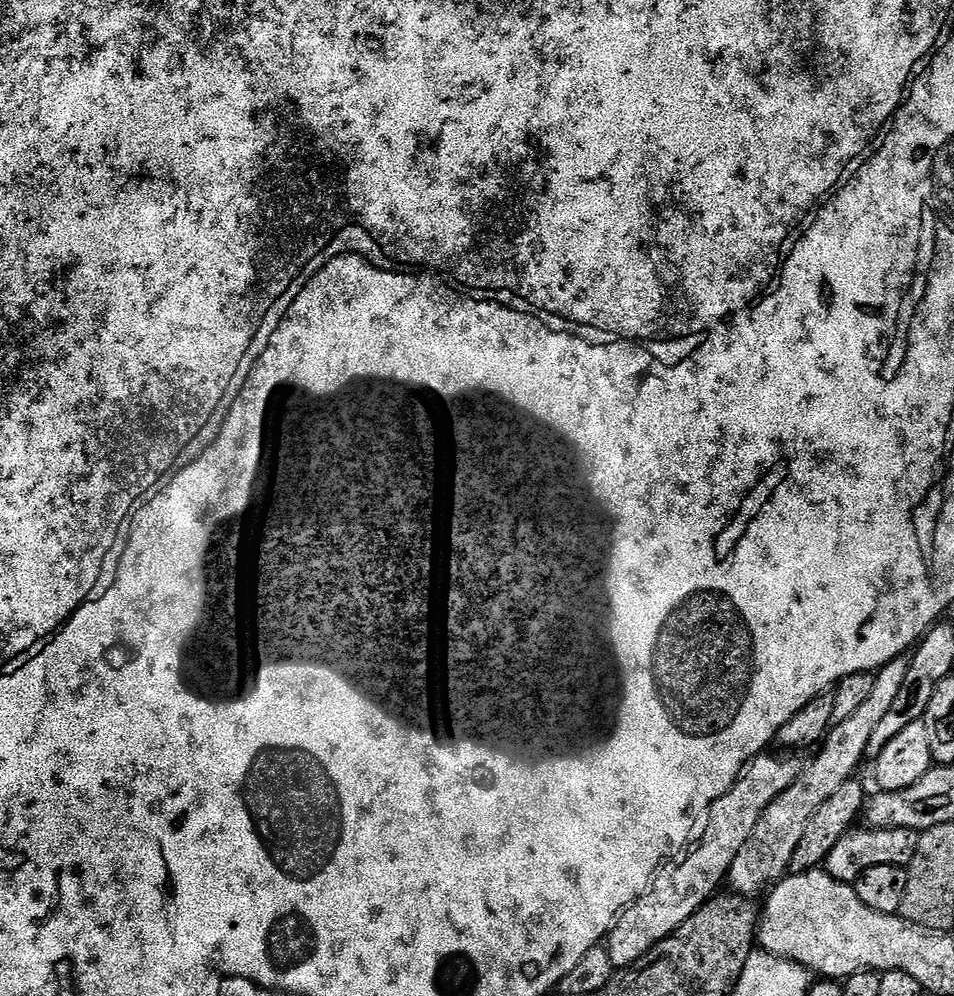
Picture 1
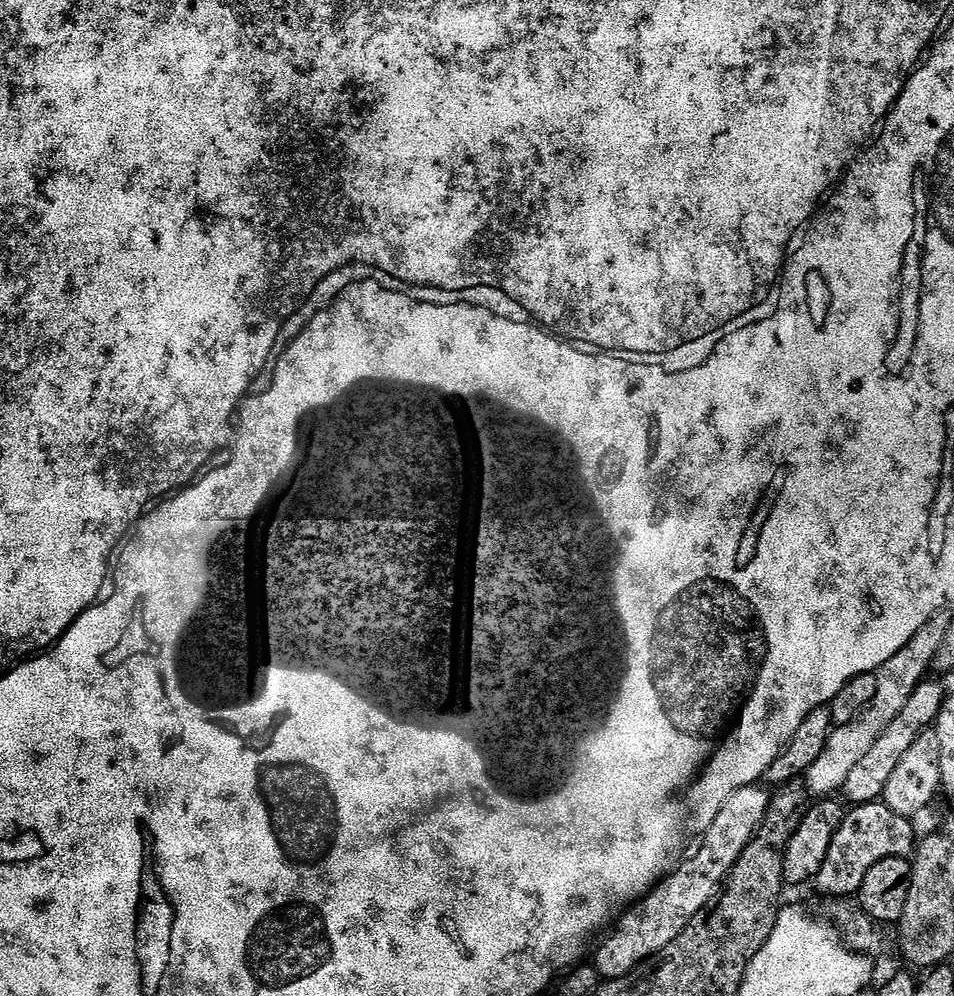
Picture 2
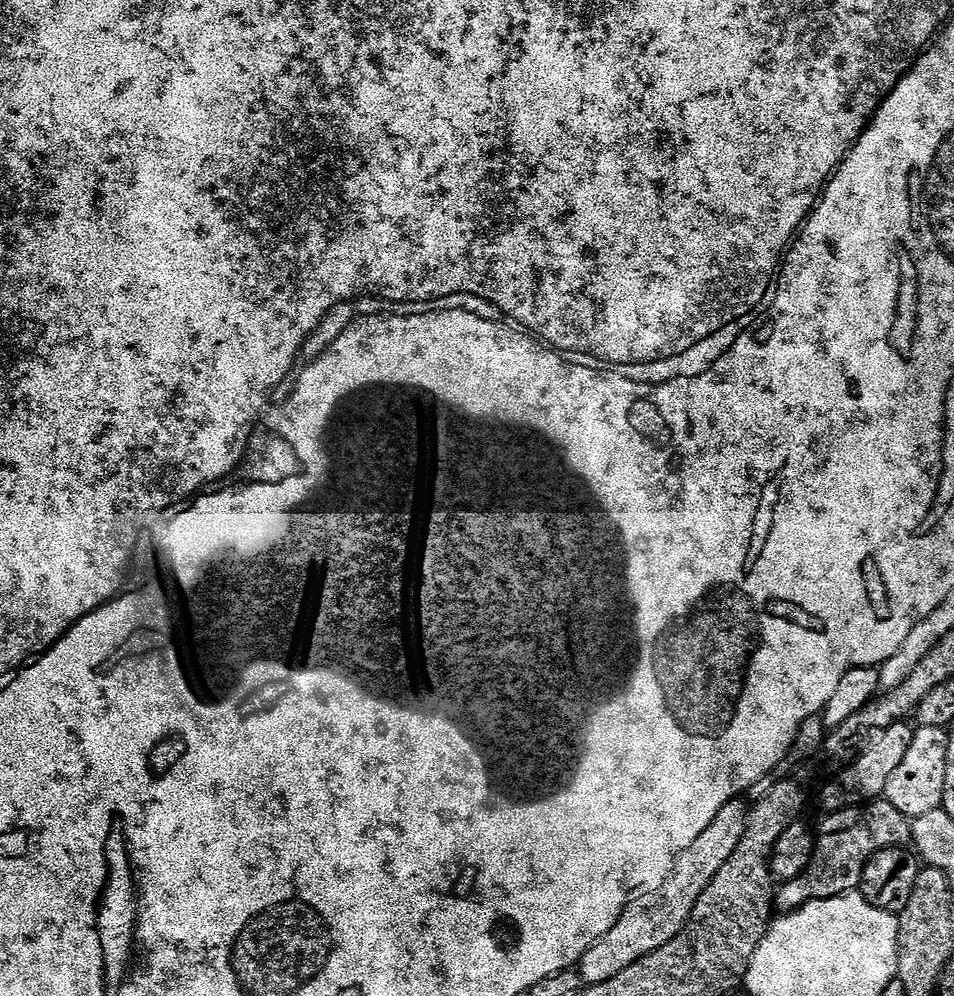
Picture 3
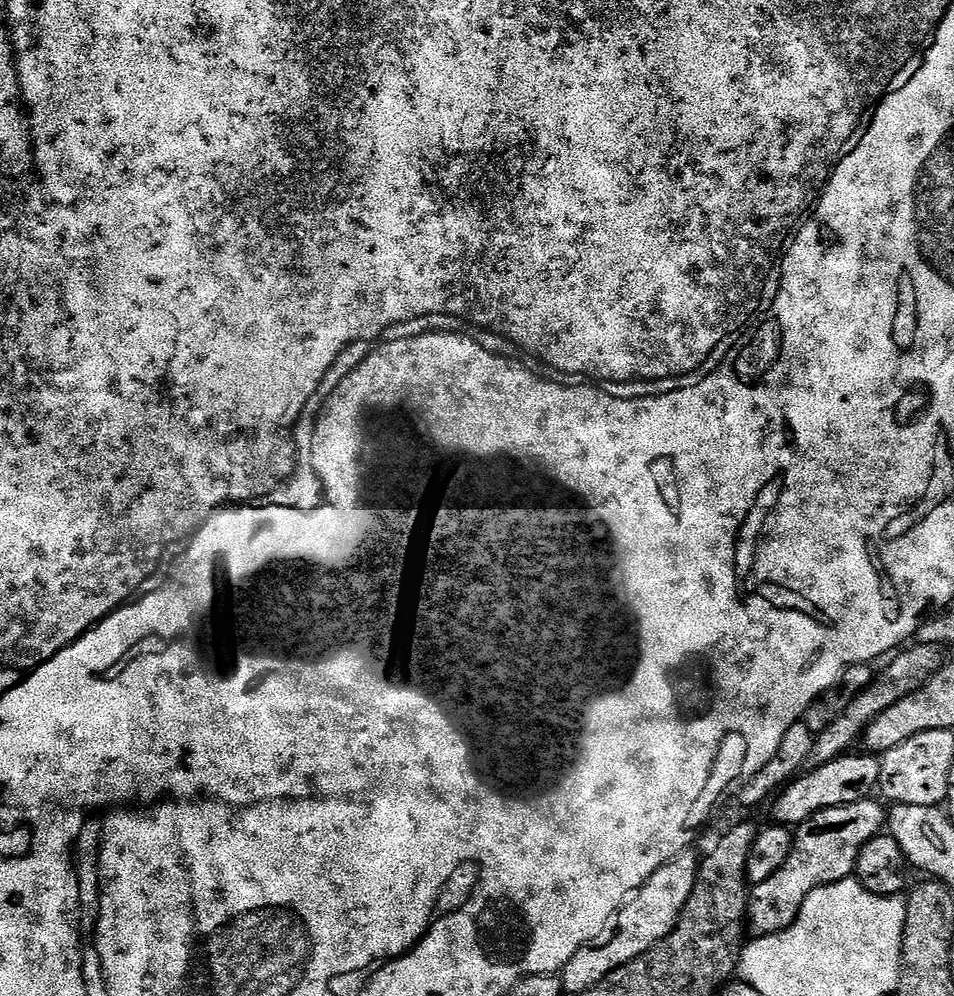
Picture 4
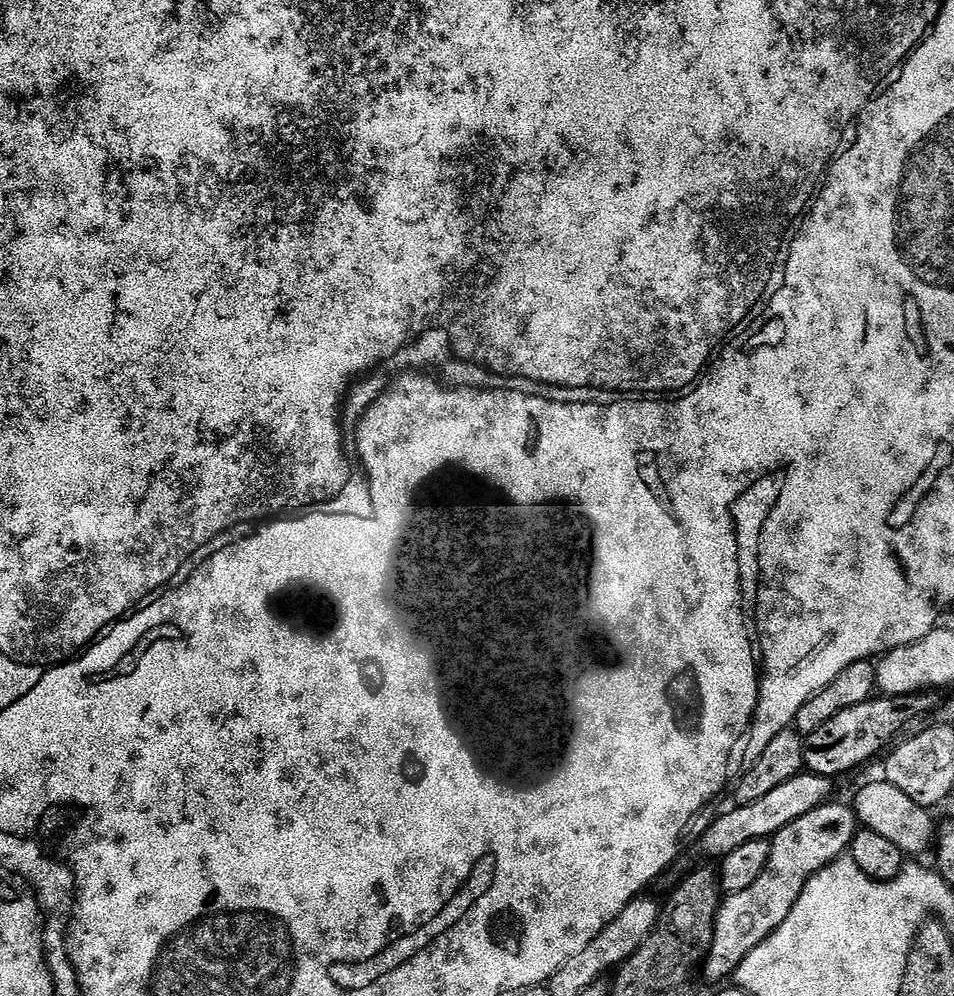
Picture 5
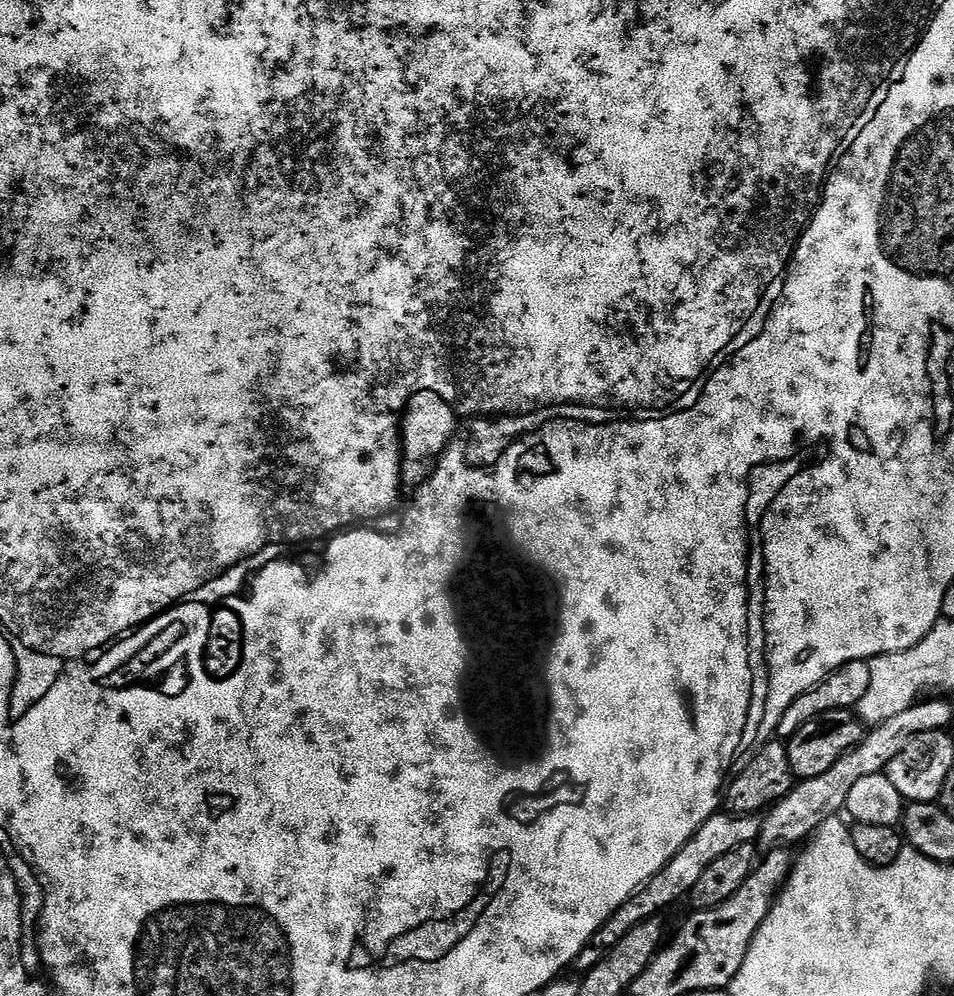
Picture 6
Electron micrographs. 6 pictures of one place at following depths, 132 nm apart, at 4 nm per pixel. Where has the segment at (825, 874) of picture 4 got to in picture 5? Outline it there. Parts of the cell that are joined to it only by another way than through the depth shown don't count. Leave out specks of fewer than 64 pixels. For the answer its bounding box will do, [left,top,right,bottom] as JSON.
[702,802,858,980]

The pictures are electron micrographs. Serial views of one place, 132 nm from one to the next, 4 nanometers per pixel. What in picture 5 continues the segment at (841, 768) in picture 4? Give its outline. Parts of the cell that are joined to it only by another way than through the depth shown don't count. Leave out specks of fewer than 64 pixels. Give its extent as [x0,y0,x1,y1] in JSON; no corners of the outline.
[700,771,833,862]

